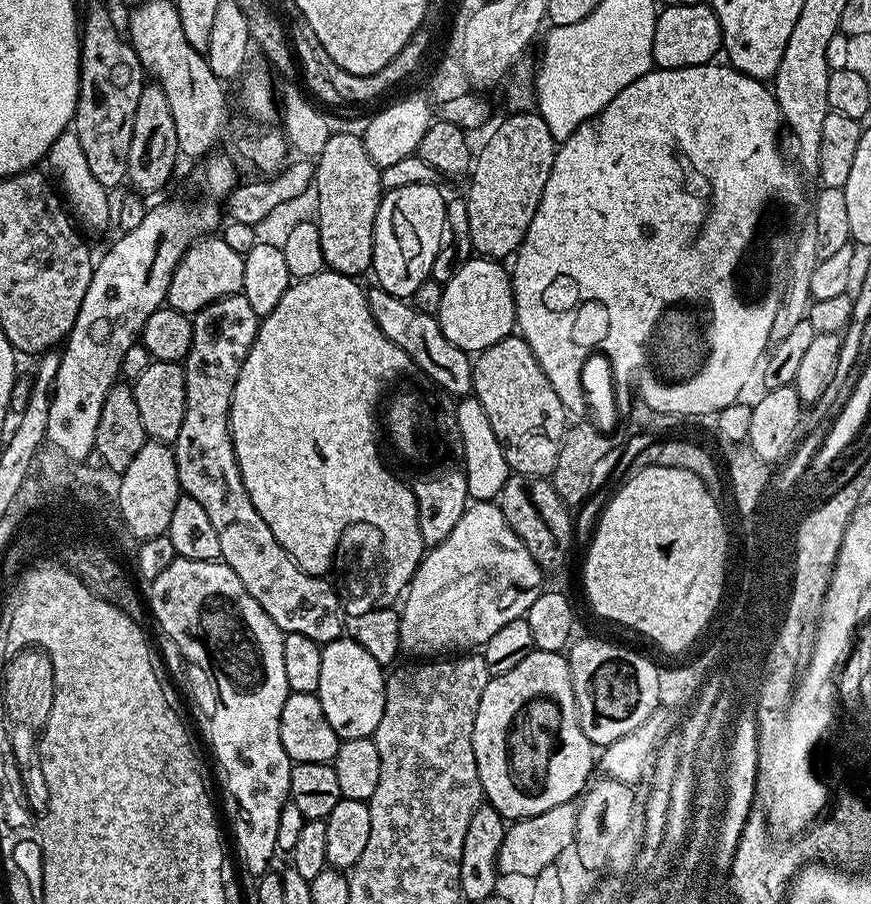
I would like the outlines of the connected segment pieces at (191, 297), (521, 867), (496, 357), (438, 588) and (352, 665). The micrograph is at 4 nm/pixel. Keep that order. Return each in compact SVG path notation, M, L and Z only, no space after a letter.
M219 234L201 236L188 247L168 283L167 307L185 314L194 314L223 296L239 293L244 287L244 257L226 246Z
M575 803L554 806L554 810L546 810L546 814L531 816L525 820L509 823L504 829L502 846L498 850L496 867L508 876L527 876L533 878L540 870L550 864L556 864L564 851L573 847L576 838Z
M513 334L502 338L502 342L494 342L494 346L475 357L472 392L476 400L482 402L486 418L490 418L509 469L526 476L551 477L570 416L564 400L554 394L550 378L546 378L542 366L538 366L538 358L534 358L534 350L530 350L523 336Z
M472 502L441 544L429 547L403 593L400 647L412 658L480 650L506 622L521 619L545 587L545 569L510 530L499 503Z
M341 638L332 640L320 649L322 654L322 675L318 678L318 690L316 695L322 702L322 710L326 710L326 722L334 726L334 734L340 736L341 741L354 738L369 738L375 732L378 722L382 722L382 710L384 709L384 681L385 669L362 646L358 646L356 640Z

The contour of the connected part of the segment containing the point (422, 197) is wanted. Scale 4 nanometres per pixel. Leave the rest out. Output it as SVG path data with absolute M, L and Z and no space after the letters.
M411 184L401 188L389 188L381 195L374 222L374 250L371 271L376 272L375 283L382 290L401 298L411 298L414 290L432 275L434 258L442 242L444 229L444 206L446 196L439 192L436 184Z

